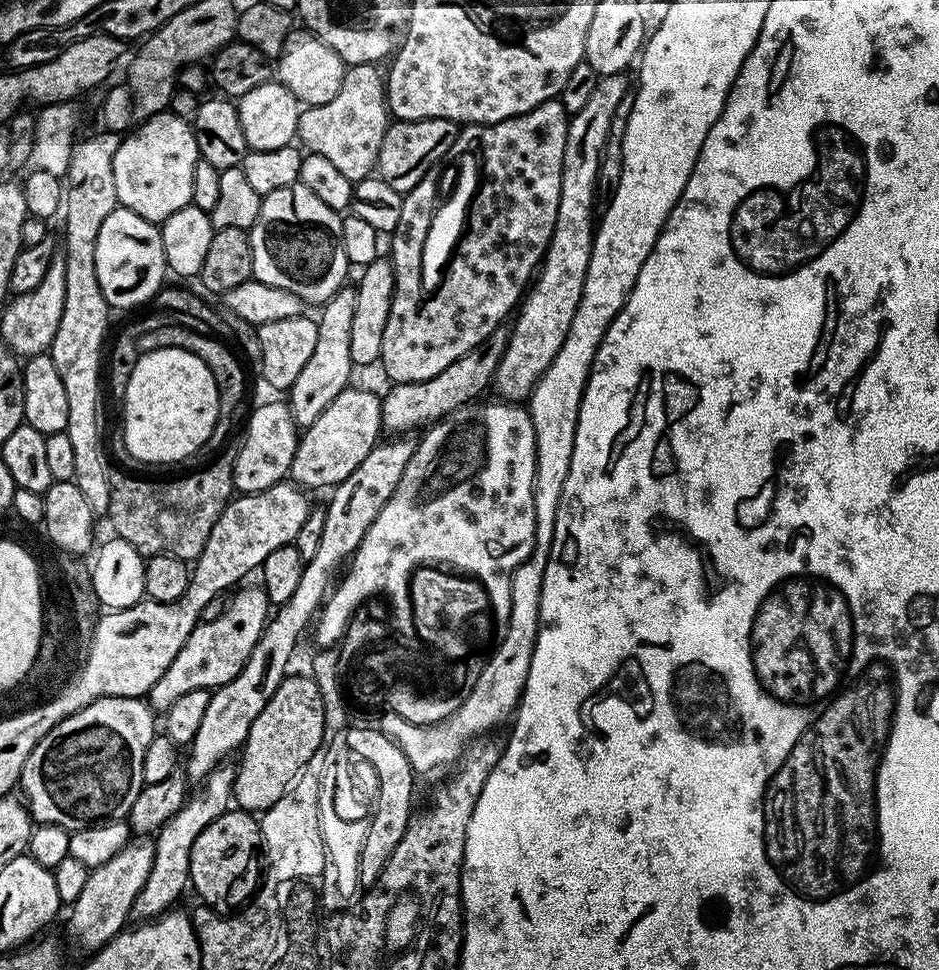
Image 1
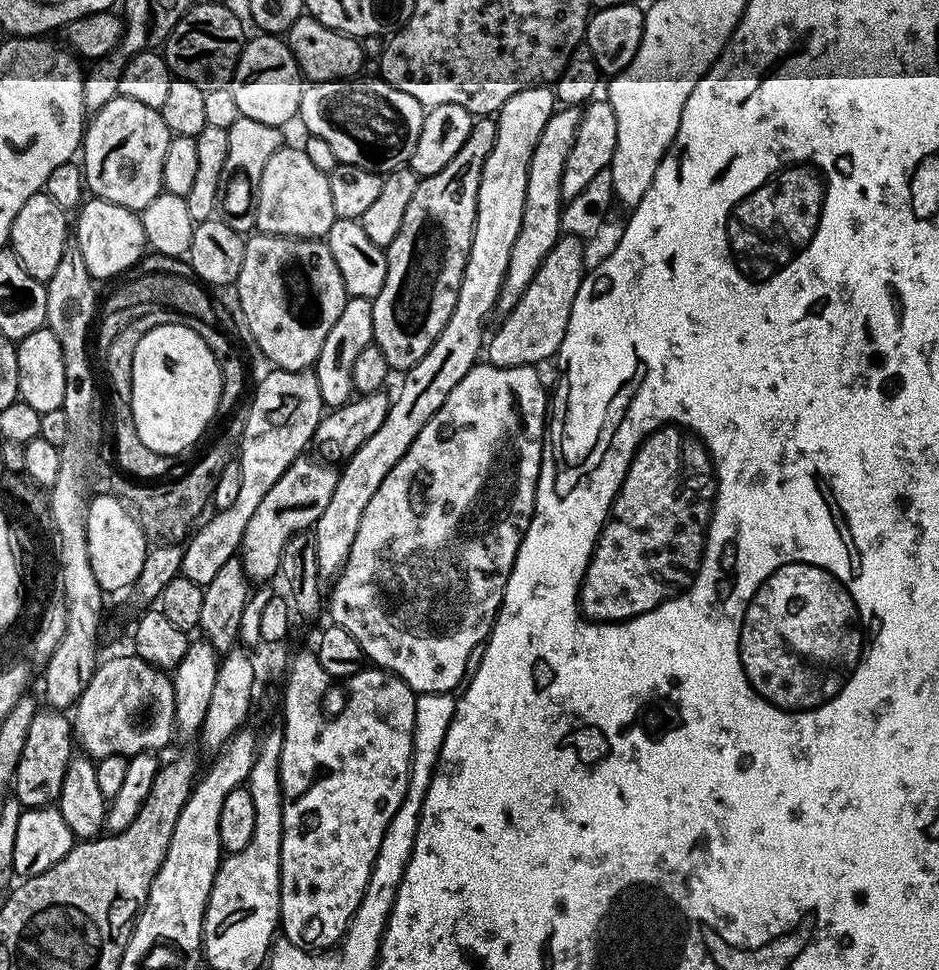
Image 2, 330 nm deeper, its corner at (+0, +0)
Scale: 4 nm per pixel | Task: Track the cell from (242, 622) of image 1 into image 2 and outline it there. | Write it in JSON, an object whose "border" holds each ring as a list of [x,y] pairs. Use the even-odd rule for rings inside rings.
{"border":[[[305,454],[289,466],[286,474],[274,482],[274,487],[262,498],[258,510],[246,526],[246,534],[240,543],[244,572],[252,582],[268,582],[280,570],[283,548],[296,533],[307,533],[322,518],[322,510],[330,503],[336,485],[337,469],[331,463],[321,462]]]}

